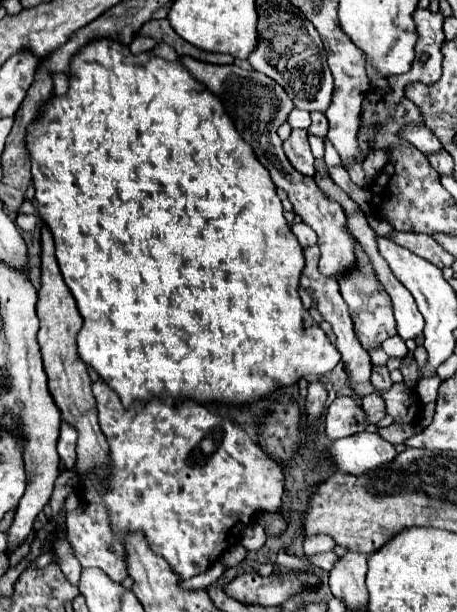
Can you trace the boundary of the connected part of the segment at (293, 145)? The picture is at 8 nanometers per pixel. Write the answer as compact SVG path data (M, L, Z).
M293 129L291 135L283 141L283 151L289 159L289 163L303 175L315 175L315 159L309 149L307 131Z

